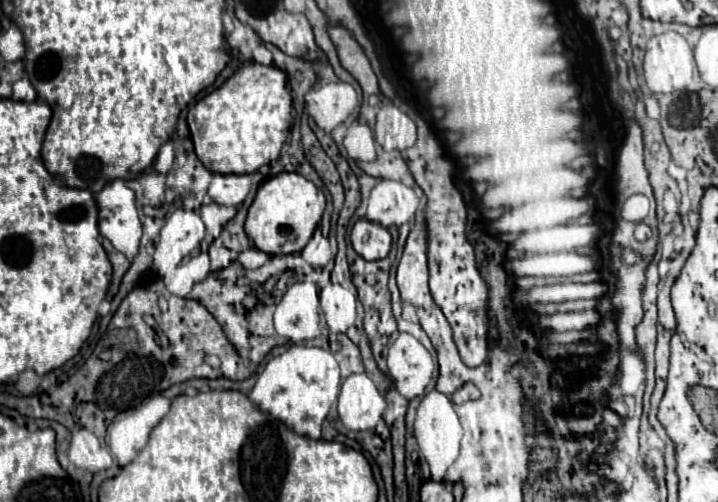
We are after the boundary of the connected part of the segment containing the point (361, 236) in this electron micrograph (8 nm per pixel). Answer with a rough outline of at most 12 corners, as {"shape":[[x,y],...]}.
{"shape":[[360,219],[350,241],[366,261],[384,259],[392,237],[386,227]]}

